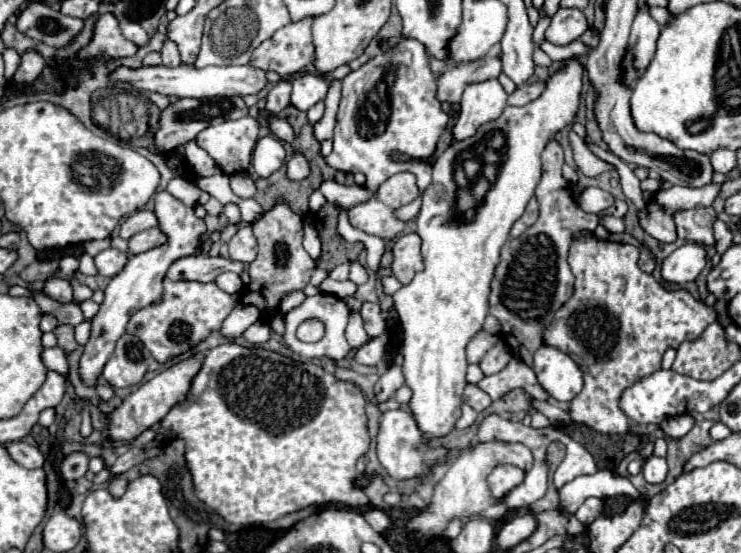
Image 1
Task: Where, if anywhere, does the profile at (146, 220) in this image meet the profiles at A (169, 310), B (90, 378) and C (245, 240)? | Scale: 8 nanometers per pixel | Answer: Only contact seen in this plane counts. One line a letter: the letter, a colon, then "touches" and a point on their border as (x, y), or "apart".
A: apart
B: touches (155, 216)
C: apart

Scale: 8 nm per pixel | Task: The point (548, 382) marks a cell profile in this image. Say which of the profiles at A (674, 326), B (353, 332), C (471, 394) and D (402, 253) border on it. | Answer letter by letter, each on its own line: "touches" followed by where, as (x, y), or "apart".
A: touches (576, 365)
B: apart
C: apart
D: apart

